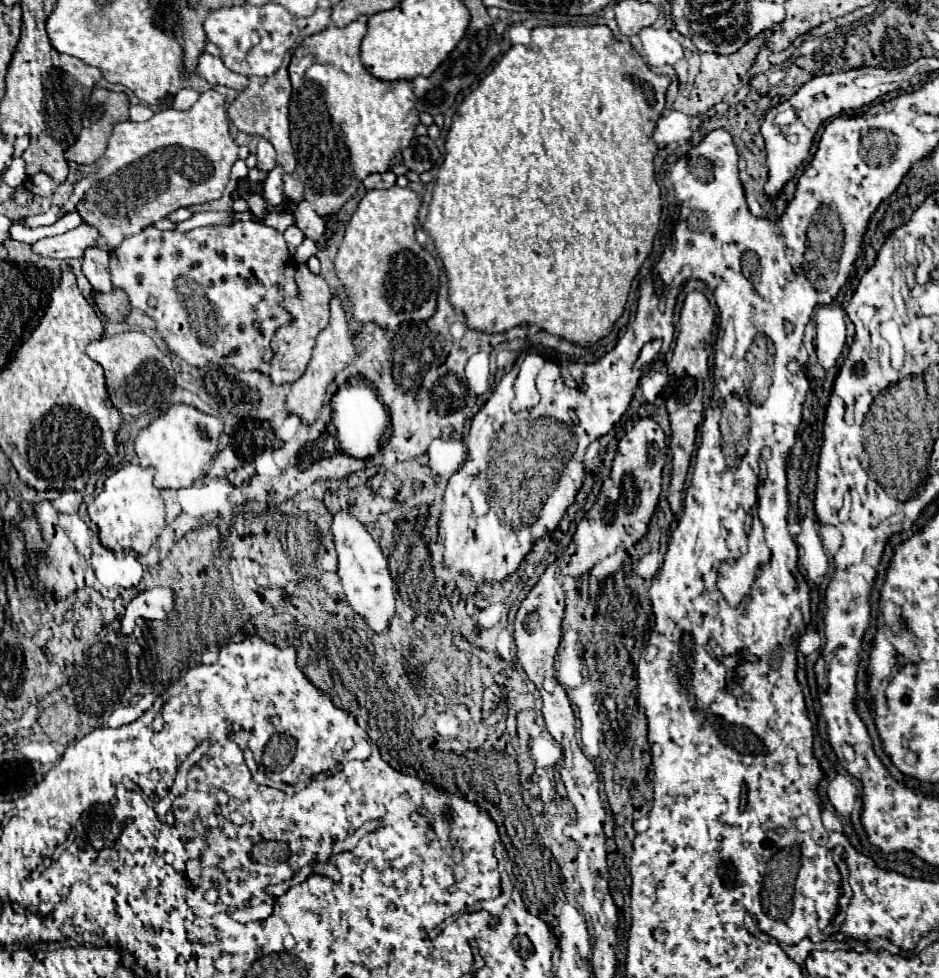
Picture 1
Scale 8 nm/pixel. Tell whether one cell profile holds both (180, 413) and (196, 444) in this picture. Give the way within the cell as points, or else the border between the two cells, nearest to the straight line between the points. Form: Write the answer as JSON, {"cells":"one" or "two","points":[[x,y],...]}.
{"cells":"one","points":[[186,429]]}

